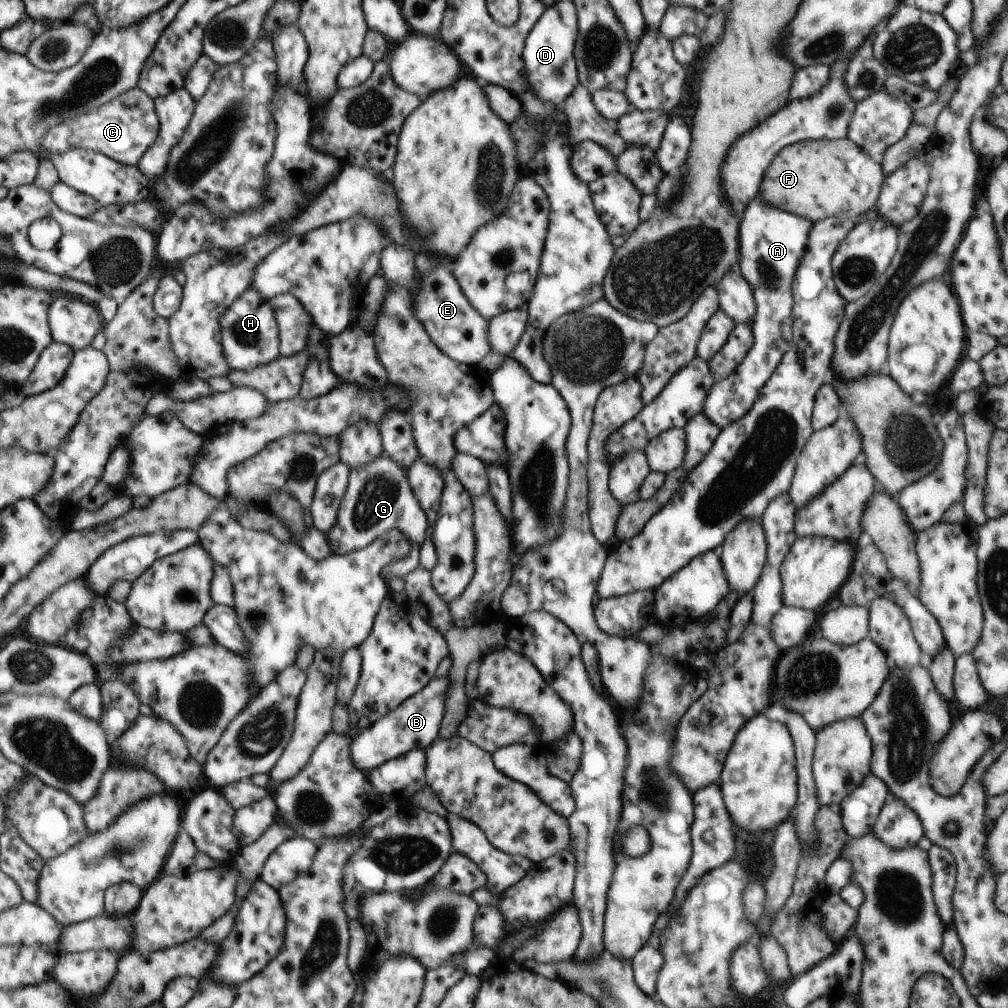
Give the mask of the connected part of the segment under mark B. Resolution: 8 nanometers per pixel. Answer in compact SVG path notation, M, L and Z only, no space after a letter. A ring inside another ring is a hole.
M448 676L434 678L426 688L422 688L420 692L407 698L386 716L361 730L359 735L352 739L350 745L351 757L356 768L368 774L390 759L398 758L414 749L425 750L429 744L432 744L439 736L441 722L445 715L448 684L450 684Z

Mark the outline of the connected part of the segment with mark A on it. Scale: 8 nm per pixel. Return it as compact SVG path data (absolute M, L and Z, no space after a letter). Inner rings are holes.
M760 198L752 200L742 216L740 222L740 232L738 232L738 269L741 275L748 281L752 289L754 300L756 303L756 312L753 316L751 329L753 332L753 345L746 353L744 360L736 367L736 370L725 379L716 381L708 393L707 399L704 401L704 413L712 422L715 422L724 428L728 422L738 420L740 416L744 416L744 412L748 412L748 408L752 408L752 404L758 400L760 396L760 388L766 384L766 380L772 376L774 368L780 364L784 352L790 348L790 342L793 339L793 305L795 300L793 297L793 284L795 283L795 274L800 266L801 260L807 251L809 232L812 230L813 224L807 218L800 218L794 214L788 214L784 210L772 208L768 204L764 204Z

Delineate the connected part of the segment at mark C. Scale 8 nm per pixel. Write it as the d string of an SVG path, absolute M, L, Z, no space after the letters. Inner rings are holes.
M136 86L123 95L110 100L103 107L96 108L88 114L80 114L72 120L65 120L63 124L56 125L54 130L46 131L42 142L42 157L63 155L74 149L88 149L89 151L104 153L112 160L120 161L122 164L136 167L142 155L154 142L158 131L159 114L156 114L155 99L148 96L139 86Z

